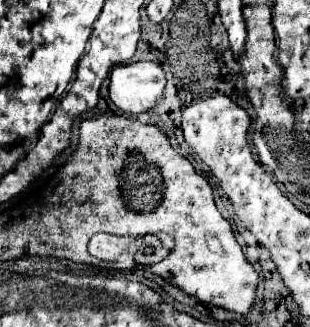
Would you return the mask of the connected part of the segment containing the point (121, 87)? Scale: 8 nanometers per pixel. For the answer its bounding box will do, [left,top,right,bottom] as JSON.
[110,62,166,114]

